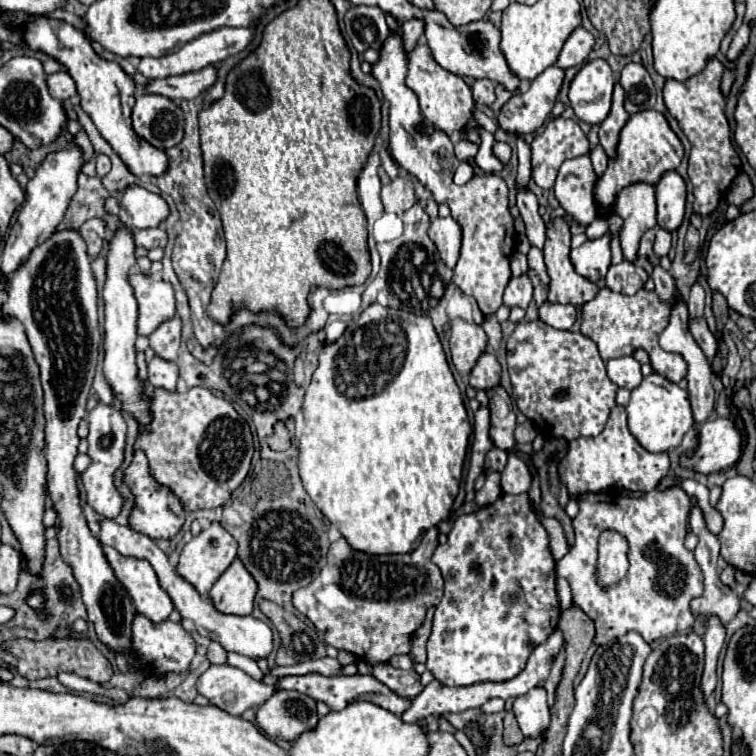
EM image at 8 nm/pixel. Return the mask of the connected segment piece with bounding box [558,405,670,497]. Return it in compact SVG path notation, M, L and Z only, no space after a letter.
M620 405L612 409L608 423L598 437L584 437L570 441L566 457L558 463L560 481L566 485L570 497L578 497L580 493L588 491L598 493L610 487L624 487L634 493L636 491L648 493L656 489L662 477L666 477L668 469L670 469L668 453L648 453L628 431L626 411Z

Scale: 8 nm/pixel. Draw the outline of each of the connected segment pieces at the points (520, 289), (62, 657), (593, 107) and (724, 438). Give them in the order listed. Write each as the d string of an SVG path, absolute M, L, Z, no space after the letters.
M528 275L512 277L512 281L508 283L508 287L504 291L504 305L510 309L512 307L526 309L530 301L532 301L532 283L530 283Z
M14 639L4 641L2 649L12 653L18 659L16 671L18 675L26 679L44 679L44 677L56 677L58 673L76 673L84 679L90 679L94 683L106 683L112 677L112 665L110 661L94 647L90 639L44 639L44 641L30 641L30 639Z
M604 59L588 61L570 81L568 99L574 115L584 123L600 123L612 105L612 87L616 79Z
M730 417L708 419L700 427L700 441L690 457L682 457L682 465L698 473L716 473L732 467L742 455L742 433Z

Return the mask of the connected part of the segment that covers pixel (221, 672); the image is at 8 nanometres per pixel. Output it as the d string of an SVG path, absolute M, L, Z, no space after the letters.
M210 665L210 669L206 673L200 675L196 689L200 695L204 695L212 705L220 707L222 711L230 713L230 715L242 715L246 709L256 709L260 707L276 689L274 685L266 685L260 683L256 679L252 679L250 675L246 675L244 671L230 667L230 665Z

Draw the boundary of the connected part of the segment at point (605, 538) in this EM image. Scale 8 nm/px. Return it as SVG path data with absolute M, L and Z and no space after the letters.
M604 531L600 535L600 557L598 557L598 573L596 579L600 585L608 587L624 577L628 571L628 543L620 533Z

